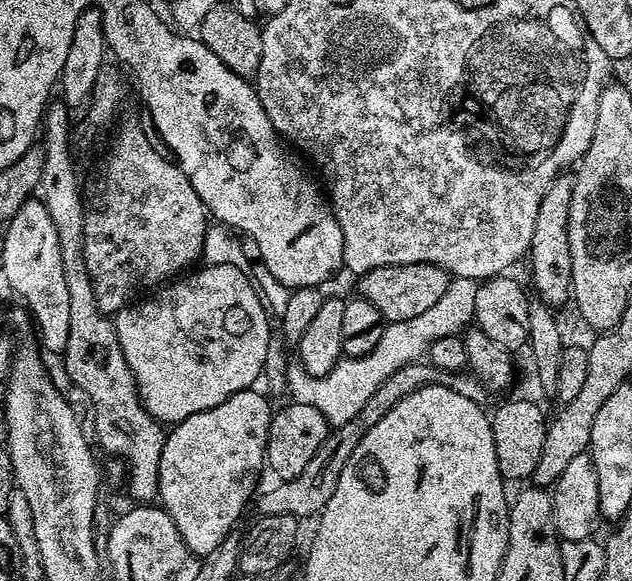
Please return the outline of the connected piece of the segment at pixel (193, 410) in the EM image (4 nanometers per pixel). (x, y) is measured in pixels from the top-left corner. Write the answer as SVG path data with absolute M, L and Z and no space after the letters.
M230 264L201 265L199 269L197 274L188 272L169 281L148 296L153 298L133 301L114 315L118 344L122 344L122 356L134 372L142 404L161 424L181 422L249 389L268 358L268 314L249 275Z

